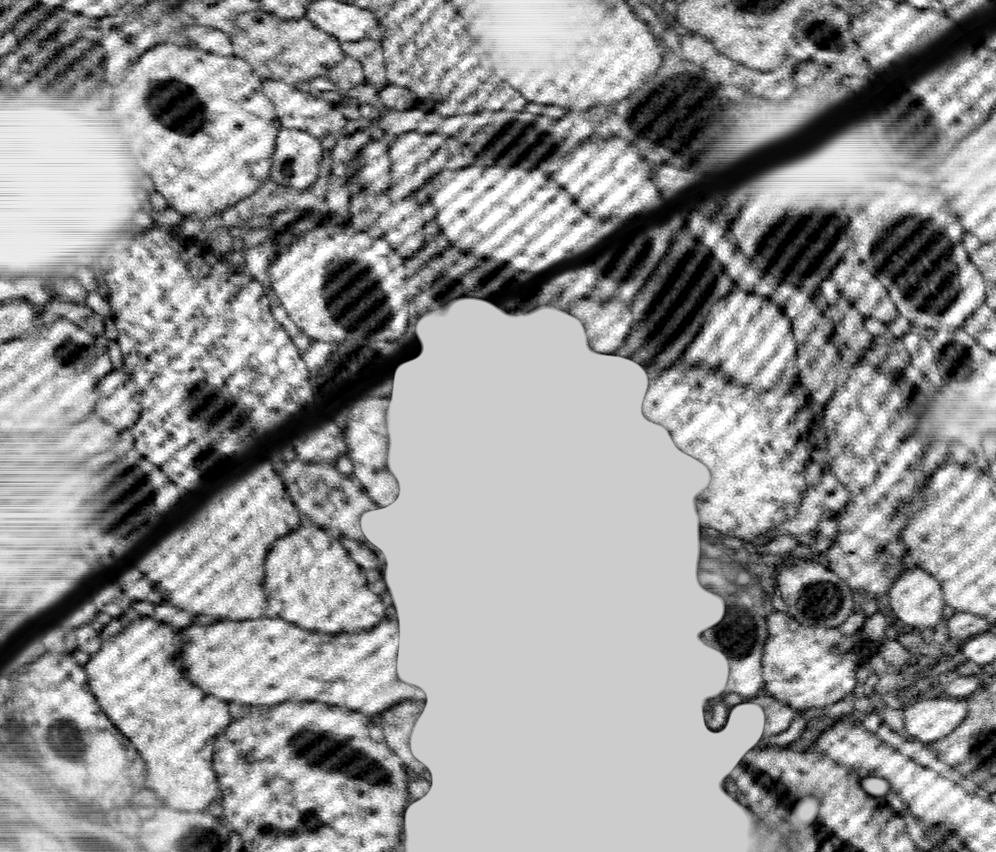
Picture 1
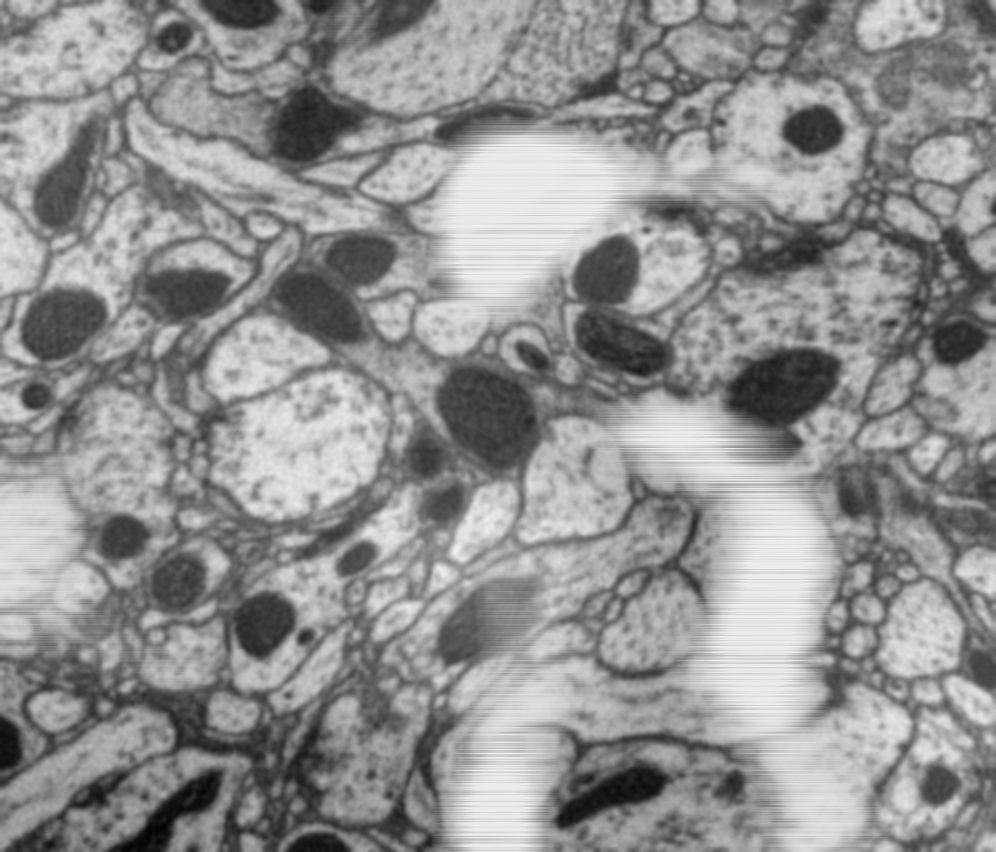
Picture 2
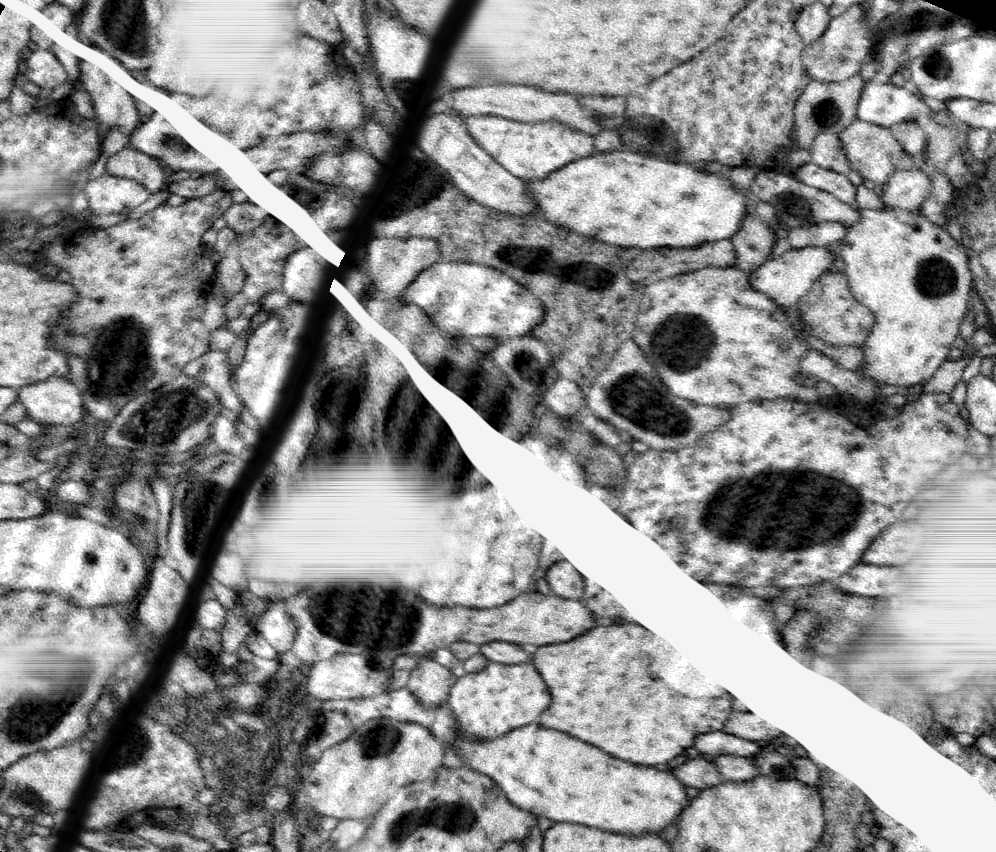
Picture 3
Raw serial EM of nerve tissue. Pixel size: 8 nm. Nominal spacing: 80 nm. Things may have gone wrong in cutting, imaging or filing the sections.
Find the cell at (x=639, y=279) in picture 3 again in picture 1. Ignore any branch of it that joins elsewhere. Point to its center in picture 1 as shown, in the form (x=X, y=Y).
(x=417, y=160)

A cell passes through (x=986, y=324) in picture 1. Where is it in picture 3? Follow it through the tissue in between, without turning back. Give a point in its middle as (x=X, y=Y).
(x=128, y=162)

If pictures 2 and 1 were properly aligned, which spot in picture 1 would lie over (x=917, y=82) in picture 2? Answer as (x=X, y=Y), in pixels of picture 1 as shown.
(x=70, y=44)

